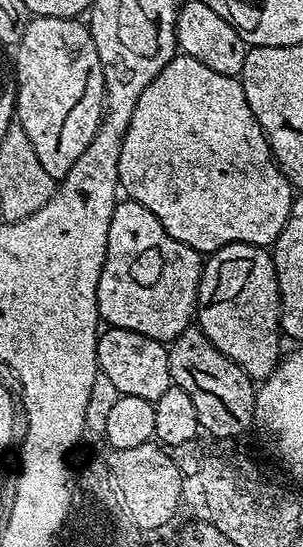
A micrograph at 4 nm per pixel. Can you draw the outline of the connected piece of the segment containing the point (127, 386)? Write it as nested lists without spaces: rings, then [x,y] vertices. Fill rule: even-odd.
[[[108,327],[99,332],[96,340],[96,365],[101,376],[108,378],[116,395],[129,395],[155,400],[173,386],[170,377],[168,347],[161,340],[151,339],[130,329]]]

